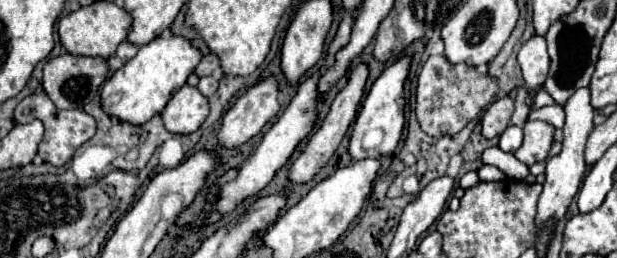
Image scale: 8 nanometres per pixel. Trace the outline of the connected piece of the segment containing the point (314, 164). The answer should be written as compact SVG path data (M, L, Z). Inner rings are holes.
M363 63L357 65L357 67L351 71L351 77L349 77L347 87L345 87L345 89L335 97L335 101L331 103L329 113L325 115L321 127L319 127L319 129L309 137L309 141L307 141L303 153L301 153L301 155L291 163L289 173L287 173L287 179L289 179L291 185L301 185L301 183L311 181L311 179L313 179L313 177L315 177L315 175L325 167L325 163L333 157L333 153L337 151L337 147L339 147L341 139L345 137L349 125L355 121L357 105L359 105L359 101L361 101L361 97L363 97L363 87L365 87L367 75L369 75L369 71L367 71L367 65L363 65Z

